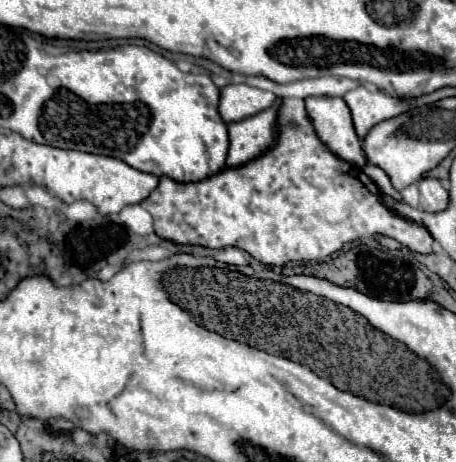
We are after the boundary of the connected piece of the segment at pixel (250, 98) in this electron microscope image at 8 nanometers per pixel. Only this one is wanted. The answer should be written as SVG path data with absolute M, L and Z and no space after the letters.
M228 84L220 90L218 110L224 122L238 122L250 118L274 104L276 96L246 84Z

